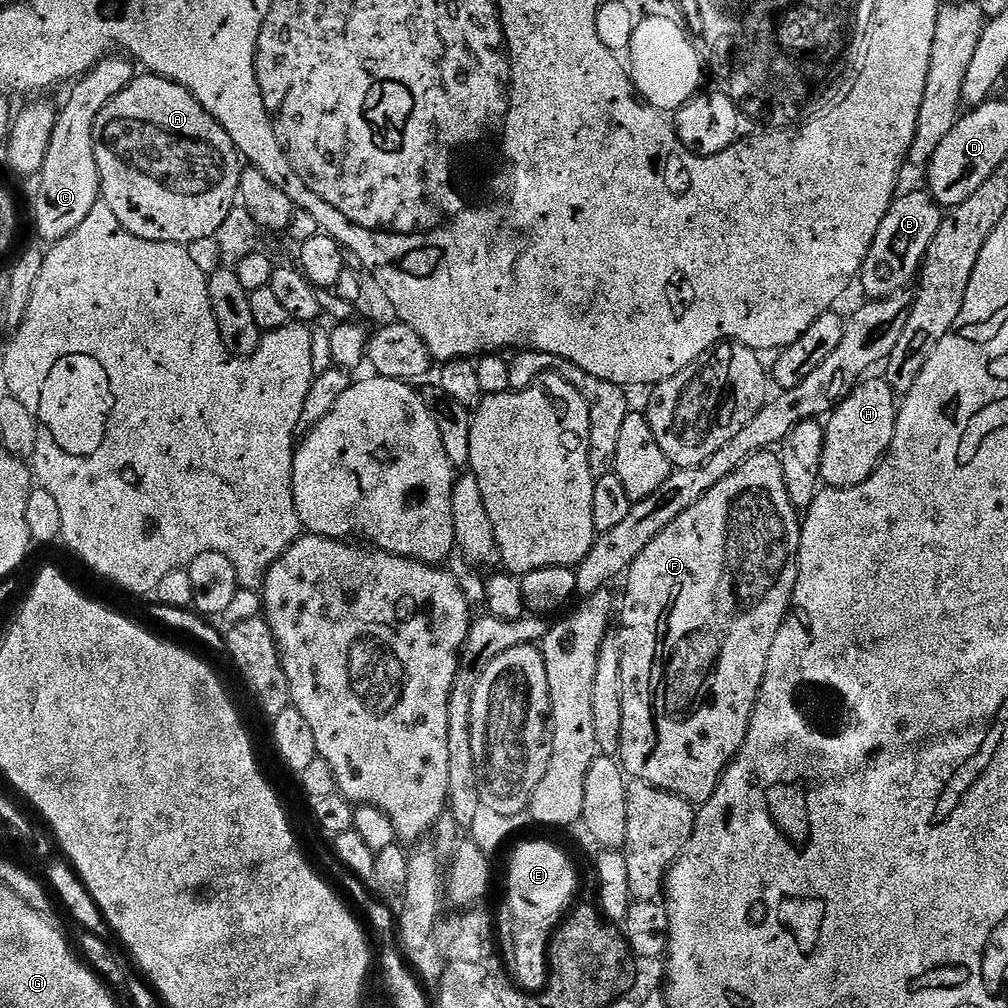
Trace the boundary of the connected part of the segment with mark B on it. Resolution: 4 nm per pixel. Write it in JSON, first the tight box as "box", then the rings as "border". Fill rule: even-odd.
{"box":[858,191,944,300],"border":[[[927,191],[897,195],[890,210],[886,210],[886,218],[882,218],[878,234],[874,234],[870,254],[866,254],[866,262],[860,268],[858,278],[868,298],[881,300],[905,291],[917,279],[924,255],[928,252],[930,242],[934,242],[934,234],[938,234],[938,226],[944,217],[940,205]]]}

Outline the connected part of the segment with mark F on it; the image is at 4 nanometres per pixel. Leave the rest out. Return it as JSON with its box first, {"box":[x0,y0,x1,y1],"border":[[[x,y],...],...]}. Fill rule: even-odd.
{"box":[618,450,802,806],"border":[[[765,450],[758,454],[754,454],[746,462],[742,462],[742,466],[738,466],[738,470],[734,470],[734,474],[722,478],[722,482],[718,482],[718,486],[714,486],[714,490],[706,490],[706,494],[702,494],[702,498],[698,498],[698,502],[694,502],[694,506],[690,506],[690,510],[678,514],[678,518],[674,518],[674,522],[670,522],[670,526],[666,526],[666,530],[662,530],[662,534],[658,534],[658,538],[654,538],[654,542],[650,542],[650,546],[646,546],[646,550],[642,550],[642,554],[638,554],[636,561],[628,568],[626,573],[628,585],[624,588],[624,605],[622,605],[621,608],[619,605],[618,608],[618,624],[621,624],[621,626],[624,627],[621,632],[618,632],[620,653],[622,654],[622,742],[620,743],[620,754],[618,759],[625,773],[627,773],[631,779],[650,782],[662,790],[673,792],[682,798],[686,798],[694,806],[706,803],[714,794],[714,790],[718,786],[718,782],[723,778],[729,762],[738,754],[742,742],[746,742],[750,718],[754,714],[754,706],[756,705],[758,694],[760,693],[762,678],[766,674],[766,658],[770,658],[770,646],[774,646],[774,637],[778,635],[778,630],[782,626],[782,622],[788,616],[788,609],[792,607],[794,586],[798,582],[798,574],[800,573],[801,523],[802,520],[798,515],[798,509],[790,502],[790,494],[788,493],[788,487],[786,486],[784,471],[780,465],[779,455],[777,455],[775,451]]]}

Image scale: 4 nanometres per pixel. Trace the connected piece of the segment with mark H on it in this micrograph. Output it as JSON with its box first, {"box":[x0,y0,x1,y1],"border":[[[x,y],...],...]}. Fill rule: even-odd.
{"box":[820,379,898,488],"border":[[[865,379],[849,396],[832,409],[824,424],[824,449],[820,479],[830,488],[858,486],[874,474],[883,460],[890,442],[894,442],[898,397],[887,379]]]}

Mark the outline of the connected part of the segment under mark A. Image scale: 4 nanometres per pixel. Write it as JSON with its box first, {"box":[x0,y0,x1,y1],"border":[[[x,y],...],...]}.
{"box":[94,75,242,246],"border":[[[140,75],[132,79],[130,86],[126,86],[126,90],[122,90],[122,94],[118,94],[109,102],[106,110],[102,110],[102,114],[98,114],[98,122],[94,122],[94,162],[98,162],[102,203],[110,206],[110,210],[114,210],[114,218],[118,218],[118,222],[122,222],[125,230],[143,240],[187,246],[199,239],[215,237],[216,231],[222,226],[222,222],[226,222],[226,214],[230,214],[230,210],[237,207],[240,194],[242,157],[236,151],[230,134],[226,134],[226,130],[222,130],[219,122],[190,95],[186,88],[176,84],[173,80],[167,80],[165,76]]]}

